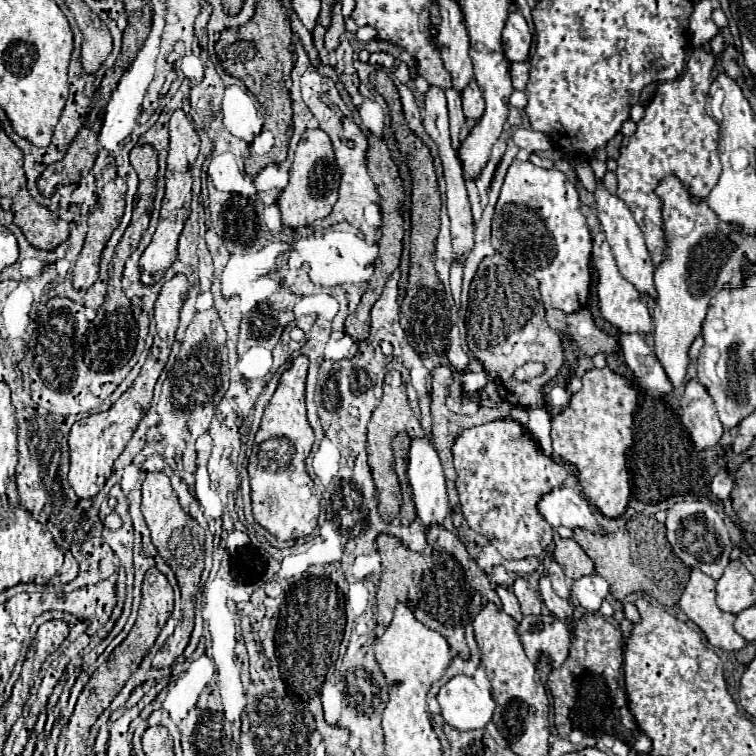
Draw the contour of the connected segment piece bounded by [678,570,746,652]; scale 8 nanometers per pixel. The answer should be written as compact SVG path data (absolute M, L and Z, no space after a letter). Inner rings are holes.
M692 570L690 582L688 582L688 586L684 588L678 606L680 606L680 610L706 634L708 644L712 644L712 646L716 646L716 648L720 648L720 650L724 650L724 652L738 652L738 650L742 650L742 648L746 646L746 640L734 630L734 618L736 618L736 616L734 616L734 614L728 614L728 612L722 612L722 610L716 606L714 598L716 598L716 582L714 582L710 576L706 576L704 572Z

